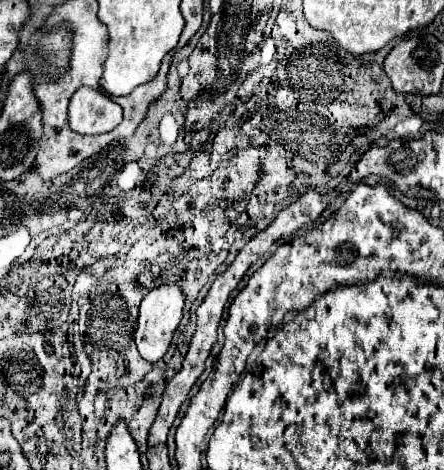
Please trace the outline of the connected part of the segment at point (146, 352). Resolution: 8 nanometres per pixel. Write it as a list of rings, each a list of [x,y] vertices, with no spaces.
[[[174,284],[158,286],[144,296],[144,300],[140,304],[140,316],[138,316],[138,326],[136,326],[136,332],[134,332],[134,340],[136,340],[140,356],[146,362],[158,362],[166,354],[168,344],[172,340],[172,334],[180,324],[182,308],[184,308],[184,294]]]

